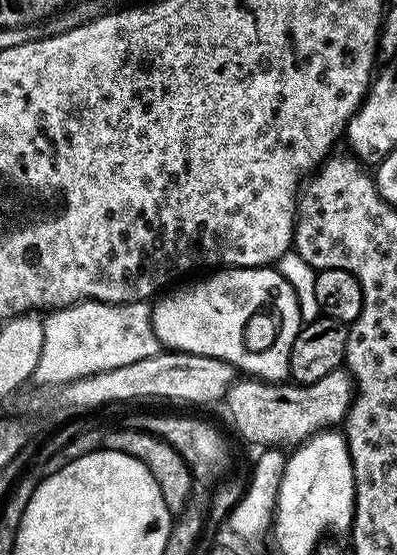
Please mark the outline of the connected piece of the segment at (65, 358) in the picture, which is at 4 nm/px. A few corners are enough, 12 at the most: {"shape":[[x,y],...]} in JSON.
{"shape":[[152,307],[43,316],[31,382],[57,387],[160,354]]}

